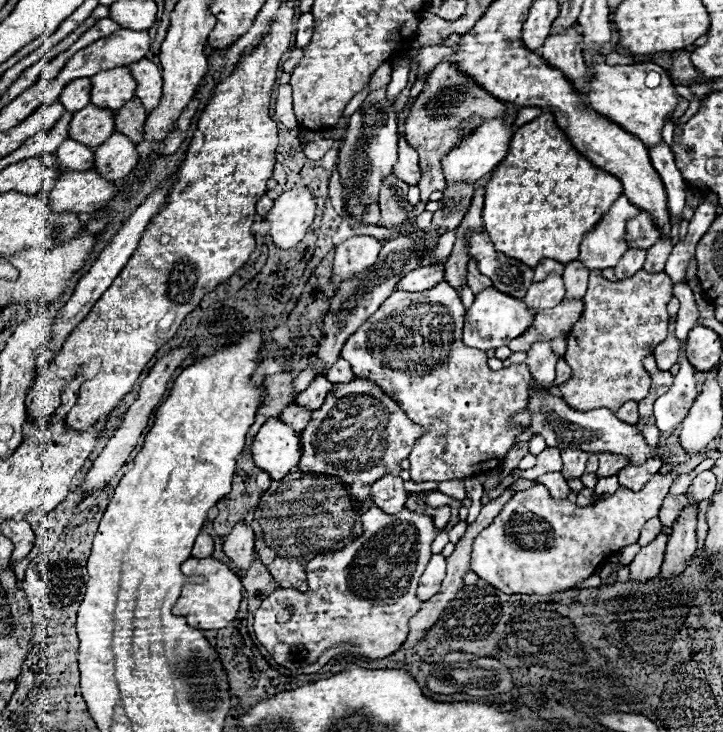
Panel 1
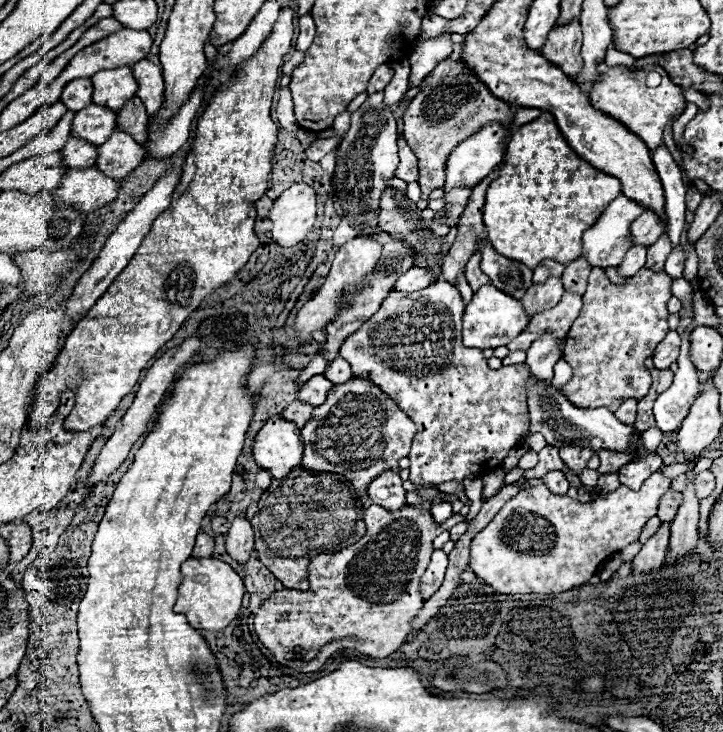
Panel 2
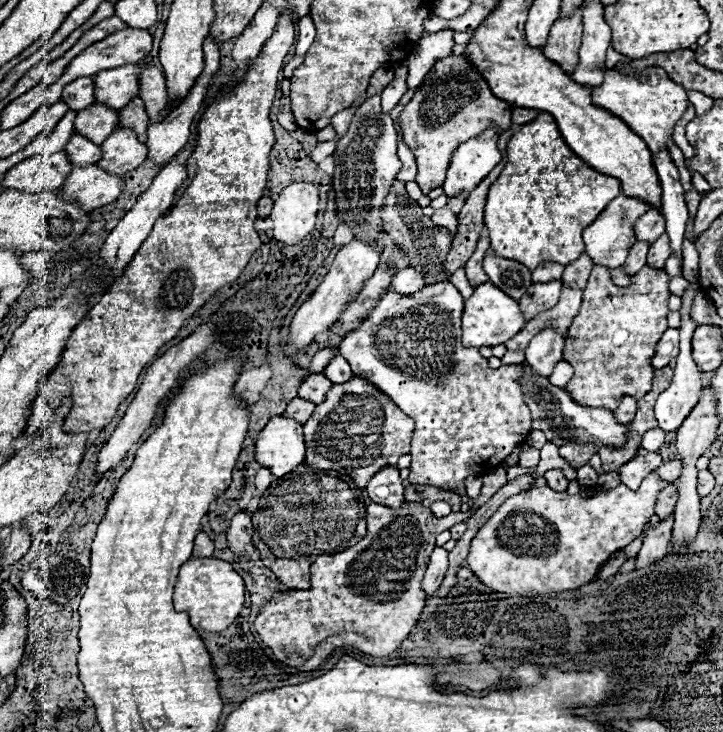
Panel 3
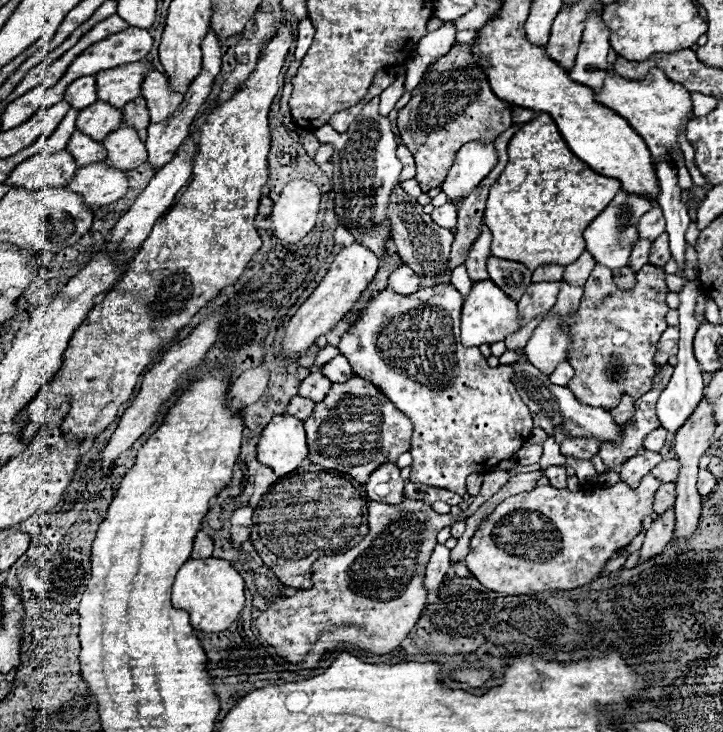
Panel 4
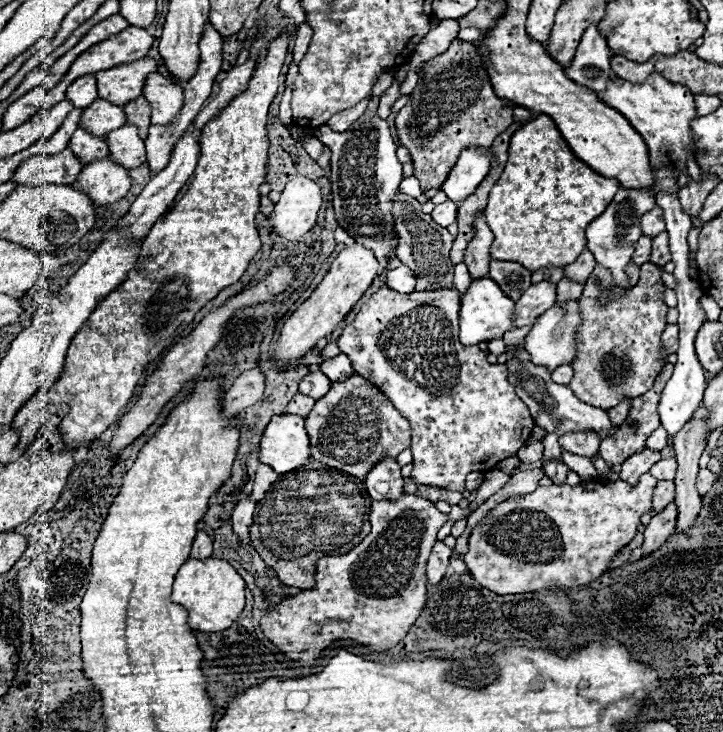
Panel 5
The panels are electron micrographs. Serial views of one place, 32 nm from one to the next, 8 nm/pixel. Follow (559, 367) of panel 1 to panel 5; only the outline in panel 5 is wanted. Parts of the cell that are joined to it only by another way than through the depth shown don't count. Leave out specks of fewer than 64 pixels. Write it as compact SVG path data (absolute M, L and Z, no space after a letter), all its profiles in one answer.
M562 364L552 372L552 380L560 382L560 384L568 384L572 380L572 366L570 364Z

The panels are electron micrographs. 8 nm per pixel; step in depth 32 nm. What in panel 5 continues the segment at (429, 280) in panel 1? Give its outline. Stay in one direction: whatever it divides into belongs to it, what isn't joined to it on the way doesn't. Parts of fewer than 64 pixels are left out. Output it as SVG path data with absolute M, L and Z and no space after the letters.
M398 266L394 270L390 270L388 274L388 286L400 294L410 294L414 292L414 284L416 284L416 276L412 274L412 270L408 266Z

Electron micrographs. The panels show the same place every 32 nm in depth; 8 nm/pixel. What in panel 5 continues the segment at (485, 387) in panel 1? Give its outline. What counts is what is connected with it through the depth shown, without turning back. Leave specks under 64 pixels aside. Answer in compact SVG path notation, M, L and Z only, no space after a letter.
M388 286L376 288L346 324L338 338L338 346L352 360L354 370L372 380L372 384L376 384L392 400L398 412L408 418L412 426L410 450L414 454L412 480L416 484L462 492L466 474L488 472L498 462L514 456L530 438L534 420L528 406L508 384L506 366L492 366L488 364L484 350L460 344L458 298L458 290L400 294L392 292Z

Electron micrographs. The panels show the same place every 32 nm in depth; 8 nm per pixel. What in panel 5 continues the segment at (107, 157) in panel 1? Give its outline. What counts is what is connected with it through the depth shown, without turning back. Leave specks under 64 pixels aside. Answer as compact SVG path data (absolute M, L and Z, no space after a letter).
M130 124L112 130L106 134L106 142L110 148L110 156L114 162L124 166L126 170L138 168L140 164L146 162L146 152L144 152L144 140L138 136L138 128L132 128Z

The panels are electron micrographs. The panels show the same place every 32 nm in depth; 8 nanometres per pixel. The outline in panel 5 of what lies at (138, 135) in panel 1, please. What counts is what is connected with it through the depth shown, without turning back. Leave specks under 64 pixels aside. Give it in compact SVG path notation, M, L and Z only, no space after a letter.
M140 96L140 98L132 100L132 102L128 102L124 106L124 112L128 116L128 124L138 126L140 138L146 138L148 136L148 128L150 128L150 112L152 112L150 110L150 102L144 96Z

